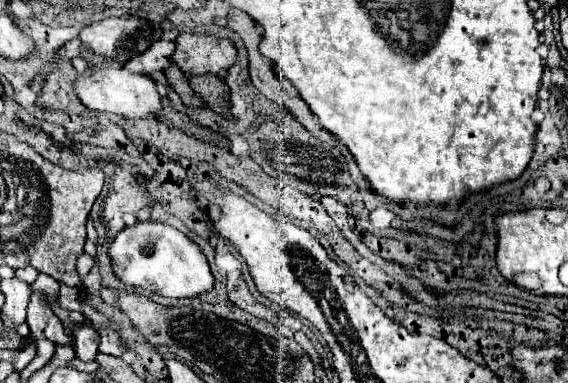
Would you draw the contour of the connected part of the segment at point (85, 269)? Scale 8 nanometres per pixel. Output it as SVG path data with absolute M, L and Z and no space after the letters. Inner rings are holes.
M81 254L79 258L77 258L77 274L79 274L79 278L83 280L87 274L89 274L89 270L91 270L91 266L93 266L93 258L91 256L87 256L87 254Z

